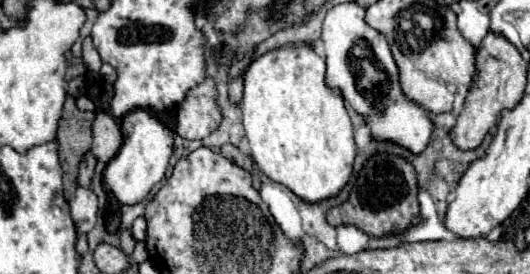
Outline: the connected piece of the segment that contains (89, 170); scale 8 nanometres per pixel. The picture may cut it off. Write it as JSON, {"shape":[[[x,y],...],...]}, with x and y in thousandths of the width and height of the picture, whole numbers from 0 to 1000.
{"shape":[[[162,555],[158,577],[155,577],[155,591],[151,591],[151,635],[147,635],[147,672],[155,686],[170,679],[174,642],[177,642],[177,613],[181,613],[181,577],[170,555]]]}

